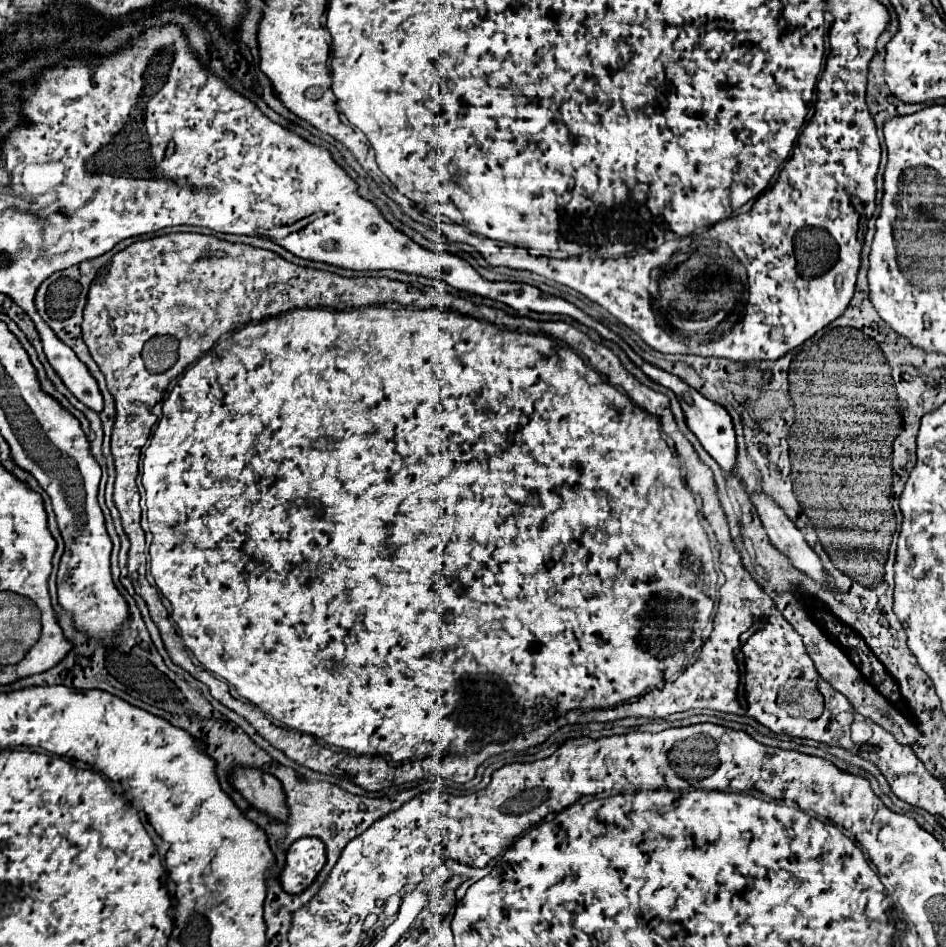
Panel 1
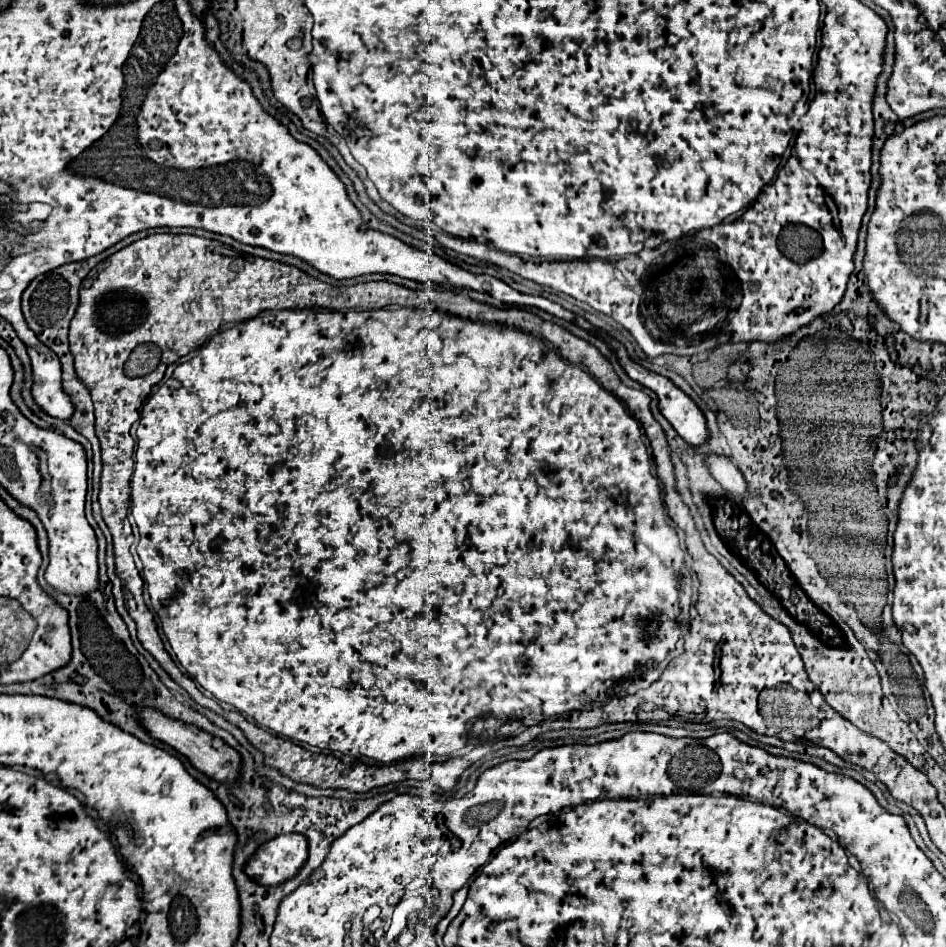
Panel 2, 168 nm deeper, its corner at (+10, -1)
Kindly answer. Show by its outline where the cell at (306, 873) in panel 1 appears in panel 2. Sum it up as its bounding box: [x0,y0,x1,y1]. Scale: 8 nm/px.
[245,834,309,886]

